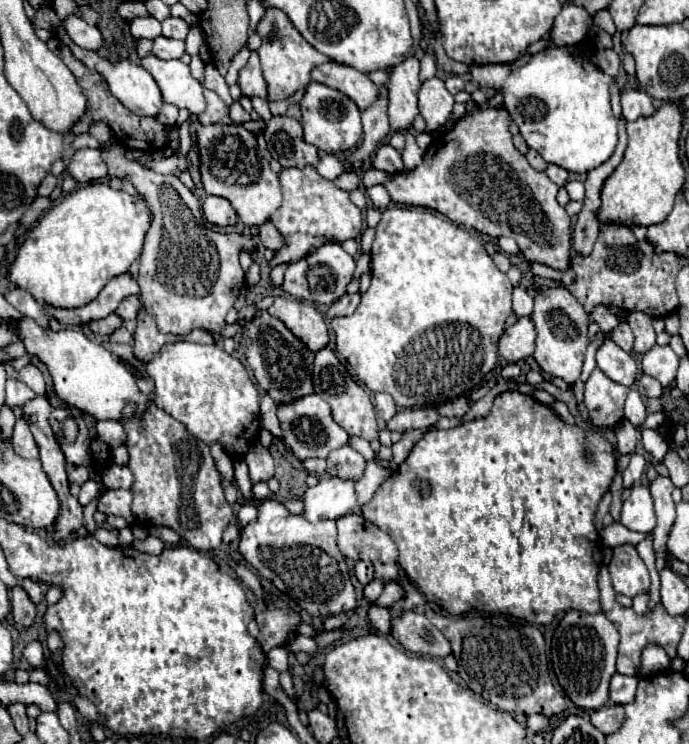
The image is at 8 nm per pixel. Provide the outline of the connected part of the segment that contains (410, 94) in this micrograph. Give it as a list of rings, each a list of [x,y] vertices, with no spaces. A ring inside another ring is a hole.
[[[406,57],[390,73],[388,85],[388,115],[394,131],[408,131],[418,117],[418,59]]]

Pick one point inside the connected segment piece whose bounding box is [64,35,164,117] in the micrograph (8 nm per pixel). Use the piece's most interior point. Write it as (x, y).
(130, 83)

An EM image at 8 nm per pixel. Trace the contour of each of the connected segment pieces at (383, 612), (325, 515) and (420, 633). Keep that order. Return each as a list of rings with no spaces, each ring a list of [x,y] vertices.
[[[372,603],[370,611],[368,611],[368,617],[370,617],[370,623],[380,631],[380,633],[390,633],[390,611],[388,607],[380,607],[376,603]]]
[[[324,477],[304,493],[304,517],[310,521],[344,517],[356,505],[356,479]]]
[[[402,611],[392,617],[392,637],[410,653],[430,657],[450,655],[448,639],[426,619],[426,615],[416,611]]]

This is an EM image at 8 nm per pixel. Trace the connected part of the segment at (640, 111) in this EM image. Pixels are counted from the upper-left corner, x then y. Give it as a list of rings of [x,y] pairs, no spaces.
[[[622,91],[622,115],[626,121],[636,121],[642,115],[652,115],[652,97],[644,91]]]

